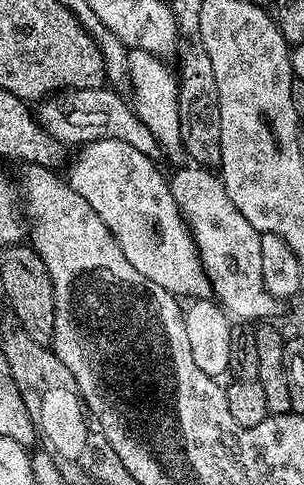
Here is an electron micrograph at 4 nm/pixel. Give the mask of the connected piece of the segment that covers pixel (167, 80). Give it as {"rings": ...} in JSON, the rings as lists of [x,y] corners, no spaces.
{"rings":[[[131,49],[128,53],[127,82],[132,83],[130,101],[136,115],[154,133],[157,144],[162,148],[172,165],[185,162],[184,142],[182,141],[182,121],[178,113],[178,77],[168,68],[169,64],[146,49]]]}

